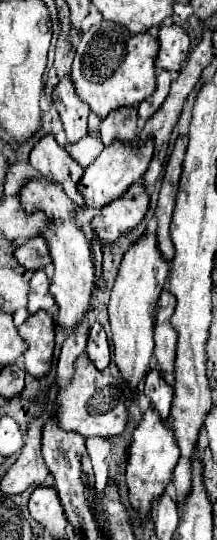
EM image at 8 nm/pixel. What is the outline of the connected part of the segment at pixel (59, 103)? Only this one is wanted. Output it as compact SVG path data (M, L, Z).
M69 76L61 78L61 82L55 86L53 104L57 106L57 110L61 114L63 128L67 132L69 142L77 142L77 140L81 140L81 136L87 136L89 106L85 106L85 102L81 102L77 98L75 86Z

